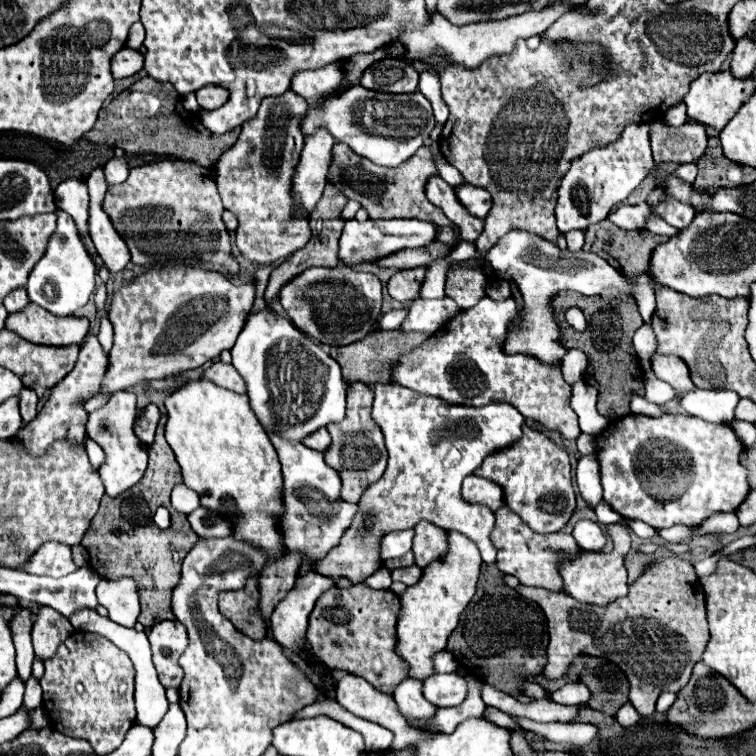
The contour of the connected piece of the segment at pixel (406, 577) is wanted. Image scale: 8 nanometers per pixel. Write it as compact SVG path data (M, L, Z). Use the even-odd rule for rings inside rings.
M414 564L414 566L406 566L406 568L394 568L392 570L392 580L396 582L404 582L406 586L412 586L420 580L420 574L422 570Z

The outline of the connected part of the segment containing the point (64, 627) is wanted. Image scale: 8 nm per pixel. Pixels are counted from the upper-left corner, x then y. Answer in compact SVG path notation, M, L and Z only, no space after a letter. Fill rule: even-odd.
M40 606L32 628L32 644L36 656L42 660L54 656L56 648L72 634L72 630L74 628L66 616L60 616L60 612L54 608Z

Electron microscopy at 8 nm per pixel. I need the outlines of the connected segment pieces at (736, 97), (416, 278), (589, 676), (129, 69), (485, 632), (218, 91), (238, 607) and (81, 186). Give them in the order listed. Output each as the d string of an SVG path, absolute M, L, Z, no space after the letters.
M728 70L726 72L716 72L716 74L700 74L692 84L690 92L684 98L684 104L688 106L688 118L694 122L702 122L710 128L722 130L728 120L736 114L736 110L748 100L748 96L754 92L754 82L752 78L748 80L738 80L734 78Z
M424 266L412 270L400 270L388 280L388 294L402 304L410 304L412 300L420 298L424 276L426 276Z
M580 654L574 658L564 678L554 682L540 682L540 686L546 688L548 694L552 694L570 682L584 682L592 692L588 706L606 712L608 716L616 716L620 706L628 702L628 678L610 660Z
M122 48L114 58L112 58L112 76L114 78L128 78L134 76L142 70L144 56L138 50L132 48Z
M484 564L478 580L478 590L462 612L460 624L448 638L448 650L456 656L458 664L468 670L472 678L488 682L490 686L520 698L522 684L530 676L538 676L546 664L548 628L542 608L530 600L524 600L508 586L484 588L484 584L504 584L500 570L492 564Z
M204 86L196 92L196 98L202 110L216 110L228 100L228 92L220 86Z
M248 578L246 586L240 590L220 592L220 612L252 640L262 640L268 628L260 616L258 598L258 582L254 578Z
M66 180L54 190L54 196L56 196L56 206L74 218L76 228L80 232L80 240L94 260L96 248L94 248L92 238L88 236L88 228L86 228L86 222L88 222L88 188L86 188L86 184L82 180Z

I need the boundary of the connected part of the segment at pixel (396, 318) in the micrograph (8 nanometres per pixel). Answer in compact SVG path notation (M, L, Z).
M408 306L402 308L402 310L390 310L388 314L384 314L384 316L378 320L376 330L380 330L380 328L384 328L384 330L396 330L396 328L400 328L402 320L406 318L406 314L408 314Z

